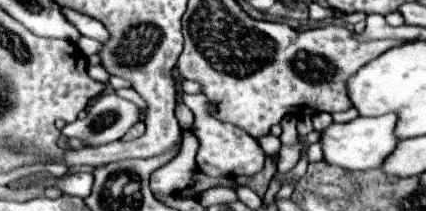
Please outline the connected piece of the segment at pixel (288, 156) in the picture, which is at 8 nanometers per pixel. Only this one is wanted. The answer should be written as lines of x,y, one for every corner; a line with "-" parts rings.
300,139
300,143
296,145
296,147
286,147
286,145
282,145
282,149
280,149
280,159
278,159
278,175
284,175
284,173
288,173
296,163
298,163
298,157
300,157
300,151
302,151
302,139

